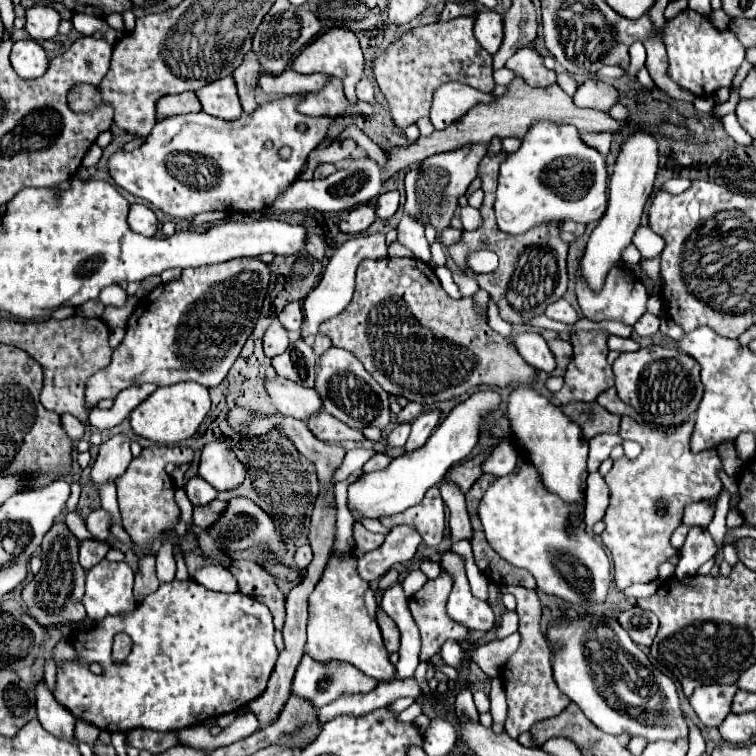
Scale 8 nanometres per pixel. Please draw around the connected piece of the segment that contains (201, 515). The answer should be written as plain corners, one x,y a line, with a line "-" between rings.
212,500
206,506
194,506
194,524
208,528
220,516
222,508
226,508
226,502
222,500

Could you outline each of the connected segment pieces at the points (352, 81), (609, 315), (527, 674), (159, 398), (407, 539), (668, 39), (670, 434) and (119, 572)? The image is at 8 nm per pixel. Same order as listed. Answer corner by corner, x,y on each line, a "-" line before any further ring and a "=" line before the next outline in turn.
332,28
326,34
318,36
314,42
310,42
300,56
292,62
292,70
300,72
300,74
312,74
312,72
324,72
330,76
338,76
344,82
344,92
350,102
357,100
355,88
362,76
364,70
364,56
358,44
358,38
346,30
346,28
=
618,264
616,268
610,270
610,276
602,288
602,292
592,292
584,282
582,282
582,276
580,276
580,270
578,270
578,284
576,284
576,294
578,294
578,304
584,312
584,316
588,320
594,320
594,322
602,322
602,320
616,320
616,322
622,322
626,326
634,326
638,322
638,318
646,312
646,300
648,300
648,292
644,288
644,284
632,276
626,276
624,274
624,264
=
506,586
506,592
516,596
518,602
518,618
520,618
520,648
516,650
514,656
508,658
506,670
502,670
502,680
504,680
504,690
508,698
508,718
506,718
506,732
518,740
522,732
528,732
536,722
558,716
568,704
570,698
562,694
552,678
552,652
548,648
548,640
544,638
544,632
540,628
540,600
536,590
528,590
522,586
=
186,382
186,384
176,384
170,388
158,388
138,408
132,410
130,424
132,424
132,430
136,436
168,446
168,444
176,444
180,440
190,438
202,424
208,410
210,410
208,390
202,388
200,384
=
408,526
392,528
386,534
386,540
382,542
382,546
378,546
372,552
366,552
358,560
358,572
362,580
366,582
378,580
394,564
410,560
416,554
418,544
420,544
420,538
418,538
418,532
414,532
414,528
408,528
=
684,10
676,18
666,20
660,28
662,44
668,52
668,76
682,88
696,96
712,96
718,88
730,86
740,64
744,62
744,48
730,30
716,30
708,16
694,10
=
622,416
618,434
624,440
638,442
642,446
642,454
636,460
616,460
612,470
604,476
610,488
610,506
602,518
606,530
600,536
612,552
614,582
618,590
636,582
654,580
658,576
658,564
678,554
670,544
670,536
682,522
684,506
696,500
712,500
722,490
722,482
718,478
718,470
722,468
720,458
714,448
692,454
688,446
692,430
694,418
676,428
652,430
630,416
=
102,560
86,572
84,608
90,618
104,620
108,614
120,616
134,612
136,600
132,596
134,572
126,562

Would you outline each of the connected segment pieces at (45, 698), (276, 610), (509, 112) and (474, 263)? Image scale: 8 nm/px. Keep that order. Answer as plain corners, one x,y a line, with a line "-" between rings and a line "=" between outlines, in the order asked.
44,682
34,686
34,692
36,692
38,720
44,726
44,730
50,732
52,736
60,738
60,740
74,742
76,740
76,734
74,734
76,718
74,718
74,714
70,714
70,710
62,708
62,704
58,704
58,700
46,688
=
236,558
232,564
232,574
238,578
238,586
242,594
266,604
274,616
276,630
282,630
284,626
284,594
278,590
274,580
270,580
270,574
252,560
=
514,78
508,86
508,92
502,98
498,98
496,102
478,104
466,116
462,116
458,122
450,124
446,130
440,130
440,132
434,130
430,136
426,136
426,138
420,136
410,146
394,148
388,154
388,166
382,168
382,178
386,180
386,178
394,176
396,172
400,172
402,168
408,168
410,164
422,162
422,160
426,160
428,156
434,156
434,154
452,152
456,148
470,146
470,144
488,144
494,136
500,136
500,138
518,136
518,138
522,138
526,134
526,128
530,128
530,124
534,120
568,122
568,124
574,124
580,132
620,132
620,130
630,126
630,122
614,120
606,112
598,112
598,110
590,110
590,108
578,108
572,102
572,98
558,84
550,84
546,88
532,88
522,78
=
481,250
472,253
467,260
467,264
475,273
488,273
490,266
494,266
494,271
497,269
498,256
490,250

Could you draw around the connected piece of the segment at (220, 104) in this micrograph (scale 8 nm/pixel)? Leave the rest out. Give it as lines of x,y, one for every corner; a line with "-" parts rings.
226,76
222,80
206,84
204,88
200,88
196,92
196,96
202,104
202,110
216,118
236,120
242,114
242,106
240,106
232,76

